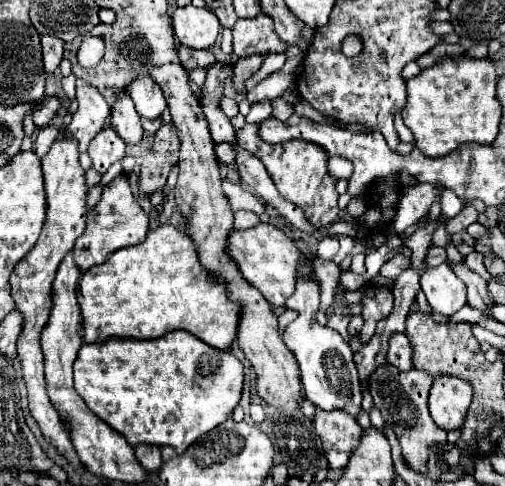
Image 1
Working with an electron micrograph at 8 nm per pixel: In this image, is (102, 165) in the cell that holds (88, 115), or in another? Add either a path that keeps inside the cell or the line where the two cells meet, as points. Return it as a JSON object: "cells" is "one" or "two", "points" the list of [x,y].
{"cells":"two","points":[[87,152],[88,146],[96,137],[96,134],[98,134],[98,132],[100,132],[100,130],[102,130],[102,128],[105,126]]}

